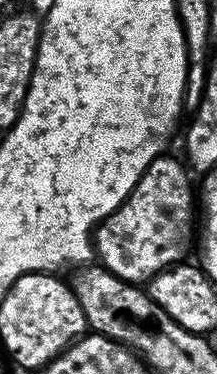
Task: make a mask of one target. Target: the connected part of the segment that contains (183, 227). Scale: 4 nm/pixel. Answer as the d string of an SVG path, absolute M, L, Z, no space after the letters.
M158 157L143 173L143 177L135 185L135 189L122 203L116 207L106 219L101 220L95 228L95 255L105 266L108 274L116 275L130 285L140 284L143 279L156 277L170 265L176 264L195 243L195 227L193 231L193 199L195 203L195 187L189 184L190 172L186 164L177 159Z

